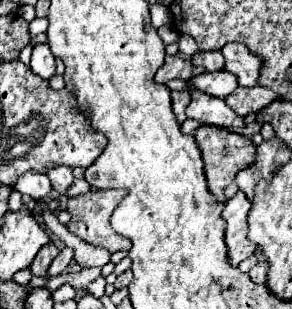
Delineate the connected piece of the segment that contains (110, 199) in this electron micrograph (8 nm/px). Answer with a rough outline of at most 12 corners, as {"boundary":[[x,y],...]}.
{"boundary":[[124,189],[88,191],[68,199],[68,231],[108,253],[130,239],[110,225]]}

